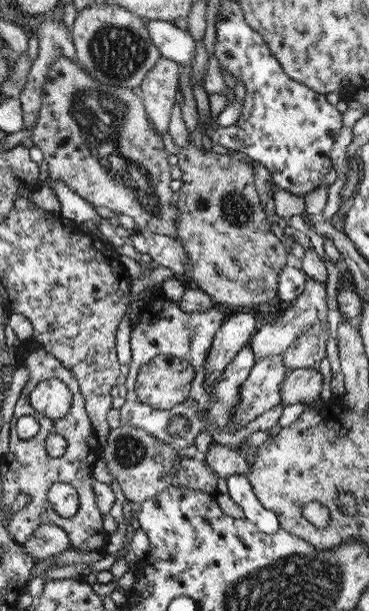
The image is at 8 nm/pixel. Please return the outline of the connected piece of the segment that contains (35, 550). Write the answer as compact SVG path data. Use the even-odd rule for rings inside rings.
M44 523L37 527L31 539L24 541L20 546L32 559L44 559L69 548L68 543L67 534L63 529L52 523Z

